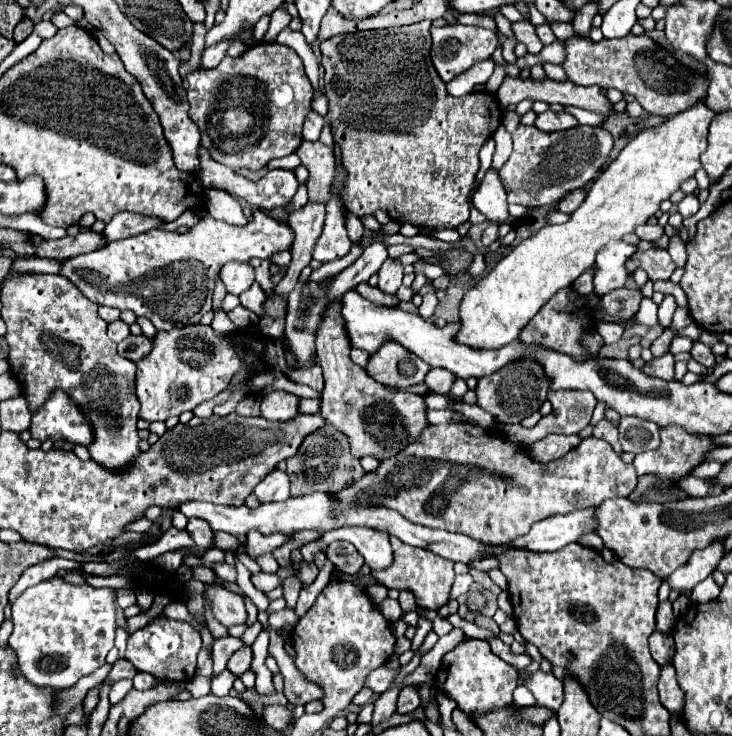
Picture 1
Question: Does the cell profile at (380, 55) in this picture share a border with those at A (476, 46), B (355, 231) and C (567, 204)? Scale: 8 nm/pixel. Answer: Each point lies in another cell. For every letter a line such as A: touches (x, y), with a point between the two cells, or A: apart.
A: touches (431, 58)
B: touches (353, 213)
C: apart

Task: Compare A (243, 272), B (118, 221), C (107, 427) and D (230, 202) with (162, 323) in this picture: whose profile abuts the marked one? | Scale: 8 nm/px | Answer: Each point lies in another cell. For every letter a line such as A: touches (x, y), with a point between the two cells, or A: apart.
A: touches (229, 262)
B: touches (133, 235)
C: touches (78, 288)
D: touches (226, 221)

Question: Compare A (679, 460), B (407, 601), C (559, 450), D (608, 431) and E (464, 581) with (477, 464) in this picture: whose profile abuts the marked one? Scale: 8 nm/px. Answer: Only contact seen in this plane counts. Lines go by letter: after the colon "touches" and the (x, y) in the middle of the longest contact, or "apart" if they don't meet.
A: touches (635, 470)
B: apart
C: touches (554, 459)
D: touches (607, 442)
E: apart

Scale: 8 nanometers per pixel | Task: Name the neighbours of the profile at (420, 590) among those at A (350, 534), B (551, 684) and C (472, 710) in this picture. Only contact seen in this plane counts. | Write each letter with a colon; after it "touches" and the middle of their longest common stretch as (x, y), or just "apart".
A: touches (393, 555)
B: apart
C: apart

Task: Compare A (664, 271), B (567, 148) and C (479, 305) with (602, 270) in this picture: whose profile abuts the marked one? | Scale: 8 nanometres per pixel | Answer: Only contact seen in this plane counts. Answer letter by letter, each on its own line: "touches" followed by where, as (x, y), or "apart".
A: touches (626, 263)
B: apart
C: touches (604, 247)

